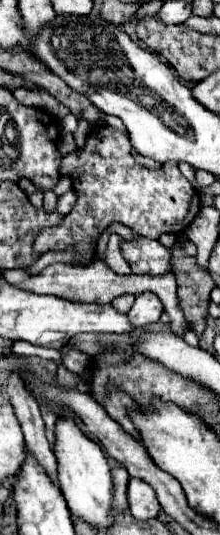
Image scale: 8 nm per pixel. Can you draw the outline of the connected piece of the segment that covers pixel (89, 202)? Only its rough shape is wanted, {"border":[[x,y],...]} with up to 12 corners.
{"border":[[94,129],[64,155],[78,201],[36,237],[84,253],[114,221],[158,239],[198,215],[170,161],[138,165],[128,135]]}

